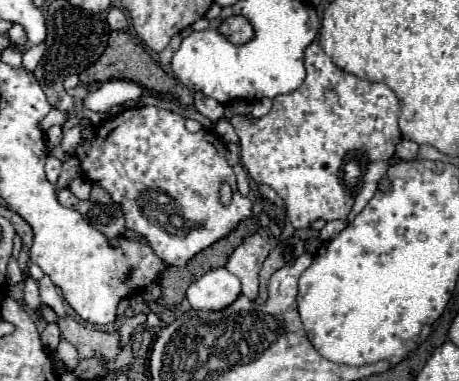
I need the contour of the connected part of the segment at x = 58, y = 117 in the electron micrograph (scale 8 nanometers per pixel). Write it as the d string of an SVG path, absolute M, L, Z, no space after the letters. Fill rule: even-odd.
M50 110L44 118L42 118L42 122L40 122L40 128L42 130L48 130L50 126L54 126L54 124L64 124L66 122L66 118L68 118L68 114L66 112L60 112L60 110Z

